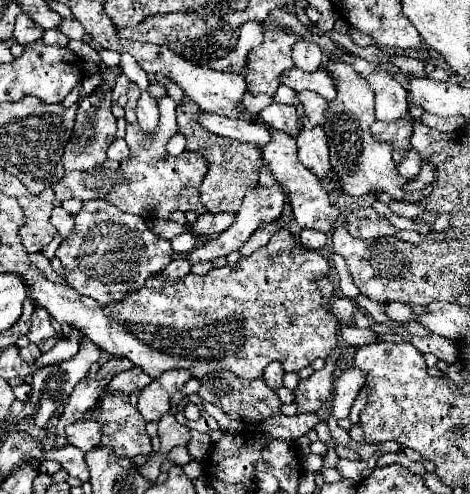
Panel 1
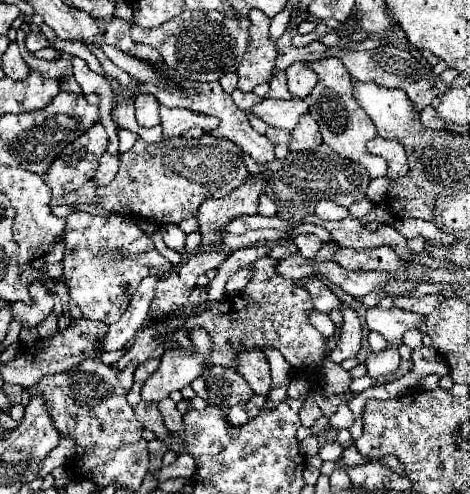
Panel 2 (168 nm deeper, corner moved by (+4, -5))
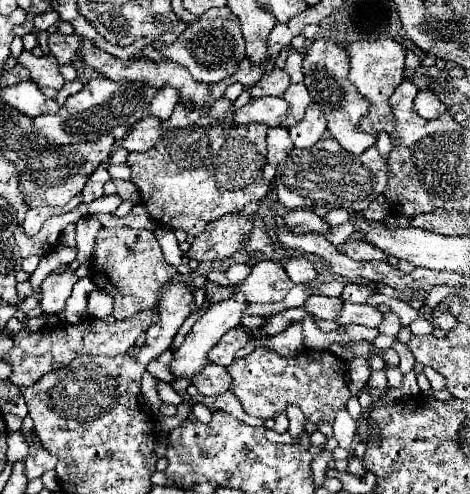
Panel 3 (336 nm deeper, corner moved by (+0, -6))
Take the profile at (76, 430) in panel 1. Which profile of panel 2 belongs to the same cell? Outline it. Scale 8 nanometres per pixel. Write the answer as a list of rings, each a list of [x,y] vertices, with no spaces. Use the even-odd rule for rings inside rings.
[[[61,436],[59,444],[45,456],[45,462],[43,462],[43,468],[41,468],[39,476],[47,476],[53,468],[63,466],[63,464],[75,454],[75,448],[77,448],[77,444],[75,444],[73,438],[69,438],[69,436]]]

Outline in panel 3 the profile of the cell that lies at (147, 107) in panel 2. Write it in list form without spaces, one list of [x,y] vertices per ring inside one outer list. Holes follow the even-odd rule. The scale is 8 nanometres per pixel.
[[[163,87],[155,93],[151,101],[150,113],[152,116],[167,120],[177,103],[179,103],[179,91],[173,87]]]

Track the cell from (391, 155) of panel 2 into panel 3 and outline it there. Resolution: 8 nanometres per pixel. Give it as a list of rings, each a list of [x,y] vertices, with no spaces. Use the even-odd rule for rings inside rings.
[[[321,139],[309,149],[291,149],[285,161],[277,165],[275,189],[279,201],[287,209],[313,209],[323,205],[325,209],[363,211],[377,195],[383,193],[387,177],[387,161],[383,161],[375,147],[361,155],[353,155],[345,151],[335,139]]]

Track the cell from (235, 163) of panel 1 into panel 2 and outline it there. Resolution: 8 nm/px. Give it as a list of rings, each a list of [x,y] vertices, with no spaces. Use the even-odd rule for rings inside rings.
[[[249,174],[249,178],[231,194],[223,198],[207,198],[201,202],[197,220],[203,248],[209,248],[221,240],[221,230],[231,218],[257,212],[257,198],[263,190],[263,182],[265,180],[261,174]]]

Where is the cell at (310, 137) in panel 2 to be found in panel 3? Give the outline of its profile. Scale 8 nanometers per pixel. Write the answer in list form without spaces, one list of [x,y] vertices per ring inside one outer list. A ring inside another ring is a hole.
[[[309,105],[305,119],[297,127],[289,129],[289,135],[297,147],[307,149],[313,147],[323,137],[325,129],[327,129],[327,121],[323,111],[317,105]]]

